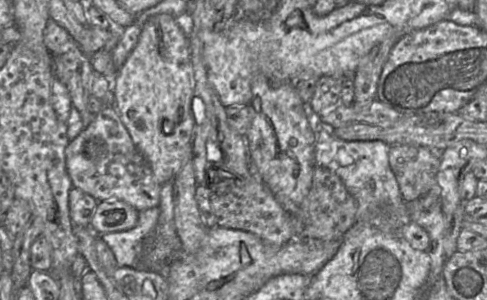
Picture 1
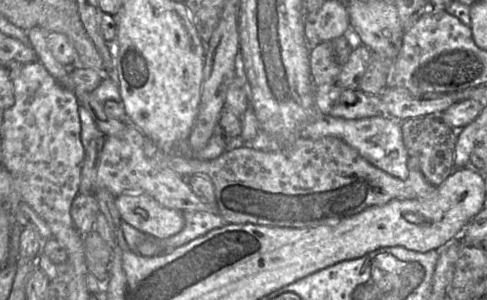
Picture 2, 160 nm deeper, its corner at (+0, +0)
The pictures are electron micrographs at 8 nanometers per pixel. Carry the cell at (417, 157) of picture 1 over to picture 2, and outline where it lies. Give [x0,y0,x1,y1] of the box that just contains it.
[402,114,458,187]

